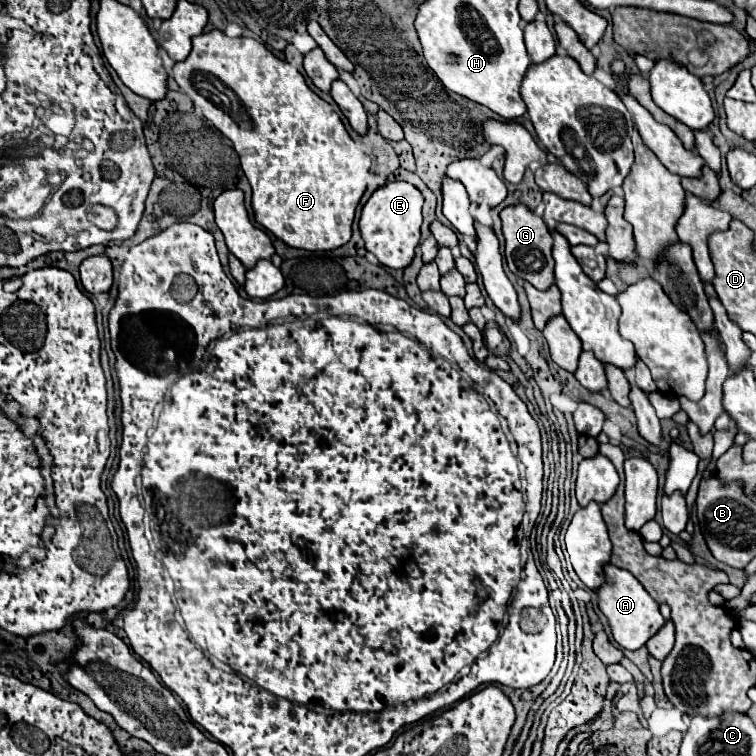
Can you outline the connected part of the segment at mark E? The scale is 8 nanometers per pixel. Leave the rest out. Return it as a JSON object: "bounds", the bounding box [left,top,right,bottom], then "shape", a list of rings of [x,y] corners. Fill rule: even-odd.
{"bounds":[361,181,423,269],"shape":[[[395,181],[395,183],[385,183],[373,195],[367,199],[361,211],[361,237],[365,241],[365,249],[373,253],[381,265],[391,267],[391,269],[405,269],[415,255],[415,247],[421,239],[419,227],[421,227],[421,205],[423,205],[423,195],[419,189],[405,181]]]}

